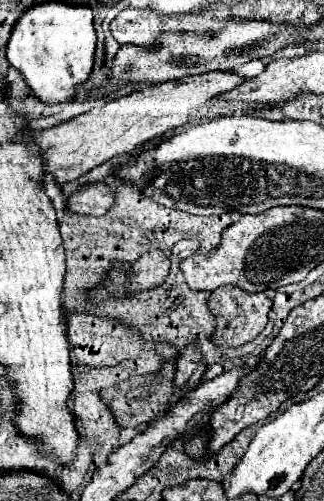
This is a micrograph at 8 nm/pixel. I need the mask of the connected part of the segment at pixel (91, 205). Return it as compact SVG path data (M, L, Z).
M95 183L91 187L83 187L81 191L69 197L69 209L83 215L103 215L113 205L113 197L105 183Z

